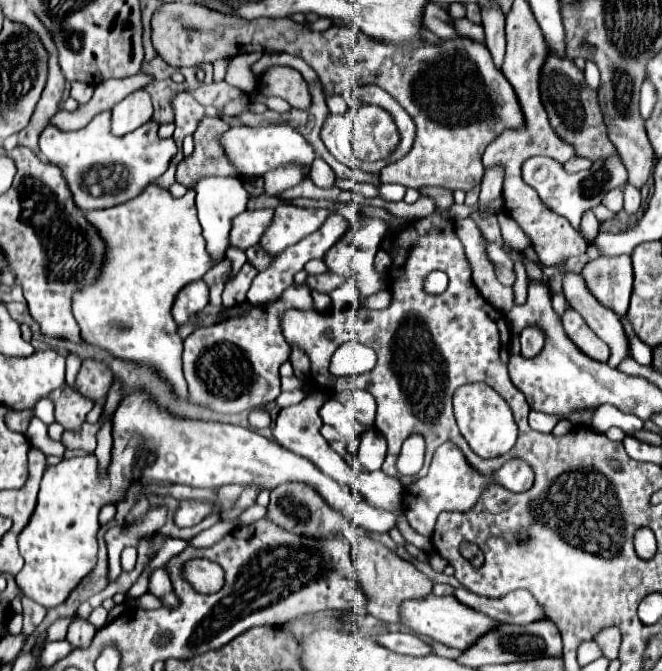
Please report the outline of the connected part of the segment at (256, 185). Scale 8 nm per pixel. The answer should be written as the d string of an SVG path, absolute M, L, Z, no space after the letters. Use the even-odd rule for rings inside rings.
M254 176L251 178L244 178L243 186L250 197L257 197L264 192L264 177Z

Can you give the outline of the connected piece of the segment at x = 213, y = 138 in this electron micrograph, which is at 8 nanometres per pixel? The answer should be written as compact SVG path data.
M204 117L198 123L198 129L194 131L194 153L192 157L184 159L178 165L176 181L192 187L198 177L204 175L224 175L228 173L228 161L224 161L224 155L220 153L220 133L228 129L228 123L218 117Z

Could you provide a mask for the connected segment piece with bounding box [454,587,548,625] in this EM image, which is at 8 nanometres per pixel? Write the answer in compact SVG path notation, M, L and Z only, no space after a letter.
M464 587L456 589L456 599L472 609L478 609L490 617L496 617L498 621L504 623L514 623L514 625L530 625L534 621L542 621L548 619L548 615L544 613L544 609L540 607L540 603L532 597L530 591L526 589L518 589L512 591L500 599L488 599L488 597L480 597L470 593Z

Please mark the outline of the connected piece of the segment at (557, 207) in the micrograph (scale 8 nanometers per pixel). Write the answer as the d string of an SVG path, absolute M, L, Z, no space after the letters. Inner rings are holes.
M530 157L522 167L522 179L530 187L536 189L536 193L540 195L542 203L548 209L566 217L570 221L570 225L576 229L580 225L584 211L600 205L606 191L624 185L628 175L626 175L626 169L618 157L610 157L606 161L596 161L590 171L578 171L578 173L568 173L562 165L558 165L550 157Z

